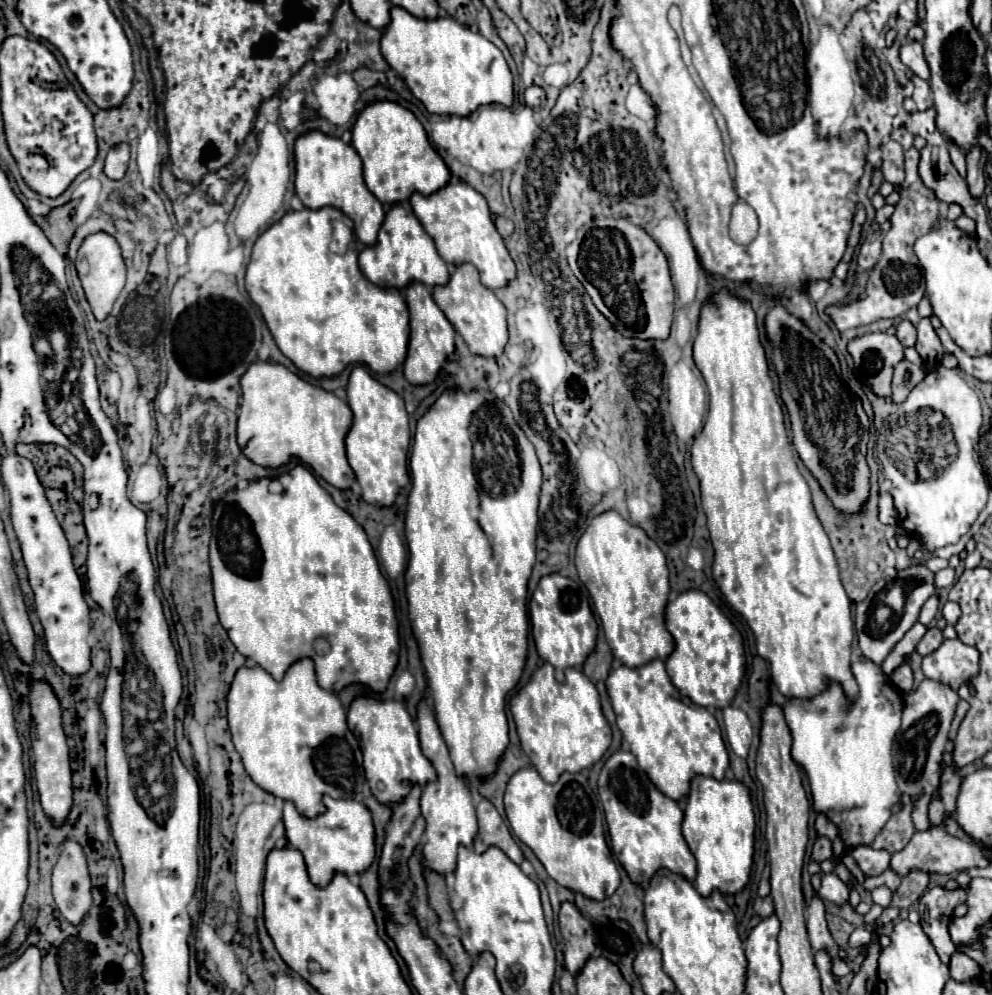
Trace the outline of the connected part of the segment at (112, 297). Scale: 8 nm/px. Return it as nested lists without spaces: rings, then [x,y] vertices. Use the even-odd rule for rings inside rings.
[[[94,232],[94,234],[86,236],[78,250],[76,270],[78,270],[82,288],[86,292],[86,298],[90,302],[90,308],[92,308],[96,320],[104,320],[110,314],[110,310],[126,282],[126,266],[120,256],[120,246],[118,246],[116,238],[106,232]]]

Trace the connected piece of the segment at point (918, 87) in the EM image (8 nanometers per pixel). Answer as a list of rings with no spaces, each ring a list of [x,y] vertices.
[[[912,76],[912,84],[914,84],[912,100],[916,102],[918,110],[928,110],[928,108],[932,108],[932,92],[930,92],[928,82],[922,80],[922,78],[918,78],[918,76]]]

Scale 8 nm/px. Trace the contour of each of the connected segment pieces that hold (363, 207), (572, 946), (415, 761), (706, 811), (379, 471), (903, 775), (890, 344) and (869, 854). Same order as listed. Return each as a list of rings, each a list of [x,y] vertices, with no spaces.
[[[308,132],[296,140],[294,160],[296,160],[294,184],[302,204],[310,210],[320,210],[324,206],[342,210],[354,222],[354,232],[358,240],[364,246],[376,244],[376,232],[380,230],[386,212],[384,206],[364,184],[362,160],[358,152],[350,144],[342,142],[340,138],[332,138],[322,132]]]
[[[572,902],[562,904],[558,918],[560,918],[562,936],[566,940],[564,966],[572,976],[576,976],[594,952],[592,924],[580,914],[580,910]]]
[[[356,698],[348,710],[348,728],[362,744],[364,774],[372,796],[380,804],[386,806],[400,804],[414,784],[424,786],[436,780],[436,770],[432,768],[430,760],[422,754],[418,742],[418,730],[402,702]]]
[[[696,776],[686,798],[682,830],[690,852],[698,862],[694,888],[700,892],[700,896],[710,896],[712,890],[718,890],[724,896],[736,894],[748,884],[754,854],[756,818],[744,784],[736,780],[720,782],[708,776]]]
[[[356,366],[352,370],[346,392],[348,392],[348,406],[354,414],[352,428],[346,436],[346,450],[348,450],[348,462],[352,470],[356,472],[356,480],[362,488],[362,498],[372,506],[392,506],[398,496],[398,490],[410,482],[410,476],[408,476],[408,412],[404,408],[404,400],[396,392],[392,392],[390,388],[374,380],[364,366]]]
[[[922,680],[920,686],[904,696],[904,710],[902,710],[902,728],[896,734],[894,742],[894,768],[900,776],[896,776],[898,788],[902,794],[908,794],[912,800],[912,820],[916,830],[930,830],[932,824],[928,820],[928,804],[932,796],[938,794],[940,776],[942,776],[942,754],[948,742],[948,730],[952,718],[956,714],[958,694],[934,680]]]
[[[878,332],[854,338],[848,344],[858,374],[874,388],[878,396],[890,396],[894,366],[904,358],[904,346],[896,336]]]
[[[856,846],[856,848],[846,848],[844,854],[850,854],[866,876],[878,876],[884,870],[888,870],[890,854],[886,850],[874,850],[870,846]]]

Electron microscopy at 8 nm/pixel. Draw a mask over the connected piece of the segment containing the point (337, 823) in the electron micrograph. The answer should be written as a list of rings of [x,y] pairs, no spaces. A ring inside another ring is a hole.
[[[324,796],[324,804],[328,810],[316,818],[300,816],[292,802],[284,804],[286,838],[292,848],[302,852],[310,880],[320,888],[326,888],[334,874],[362,874],[376,856],[376,834],[368,808],[356,800],[332,800],[330,796]]]

